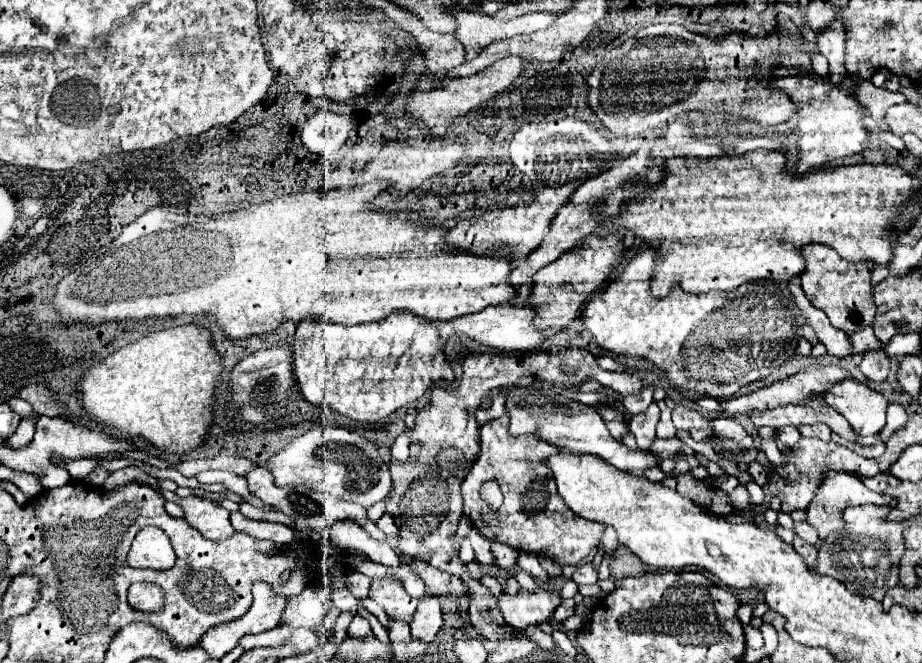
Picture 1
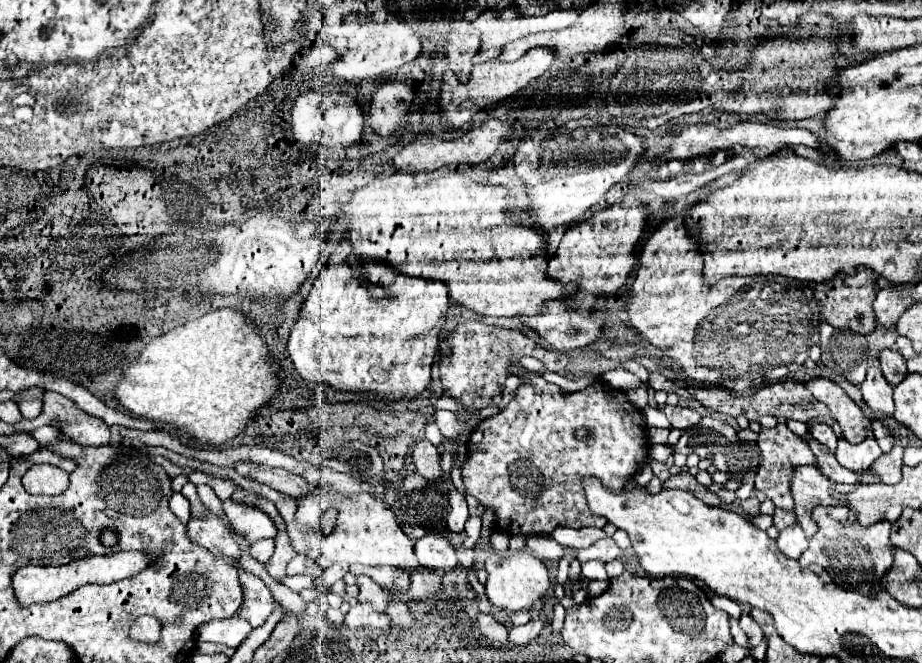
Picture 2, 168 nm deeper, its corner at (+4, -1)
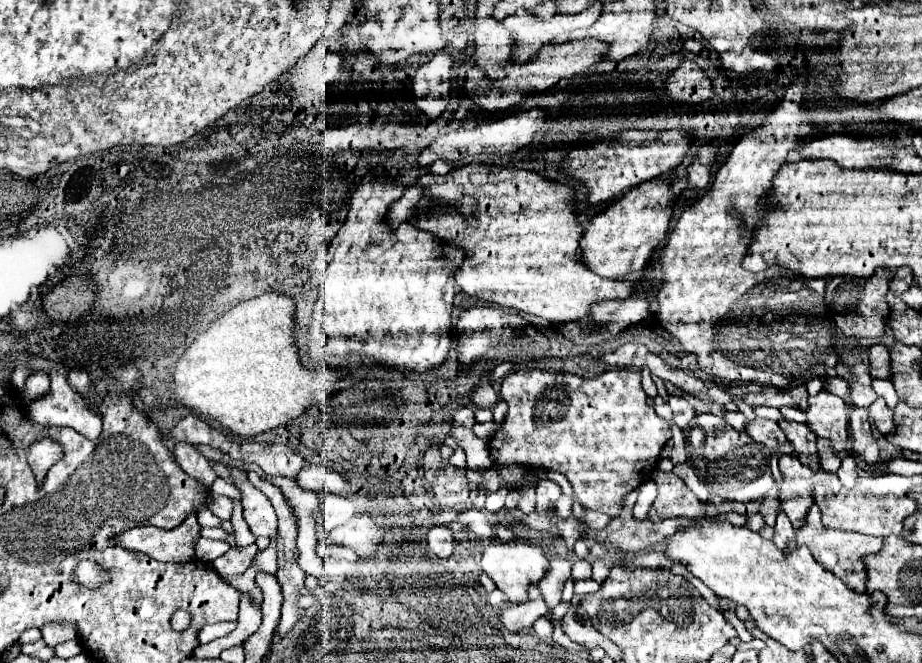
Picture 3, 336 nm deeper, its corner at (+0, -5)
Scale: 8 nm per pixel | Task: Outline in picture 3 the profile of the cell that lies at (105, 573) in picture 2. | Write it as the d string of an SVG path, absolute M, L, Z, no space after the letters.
M80 561L80 565L76 567L74 571L74 581L82 587L90 587L90 589L96 589L96 587L102 587L106 583L110 583L110 571L104 569L102 565L94 563L94 561Z

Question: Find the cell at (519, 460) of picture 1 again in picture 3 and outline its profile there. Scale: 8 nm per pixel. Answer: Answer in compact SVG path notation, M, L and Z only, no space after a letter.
M520 369L504 377L500 397L508 401L510 409L498 431L488 439L494 469L528 469L528 461L530 467L536 461L564 461L564 475L576 499L584 507L604 509L602 513L606 515L610 515L614 503L622 505L630 491L650 479L660 451L672 439L668 423L652 407L646 407L638 371L614 369L594 379L582 379Z

